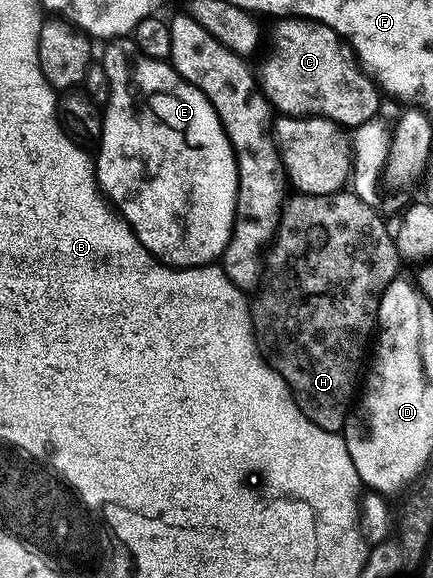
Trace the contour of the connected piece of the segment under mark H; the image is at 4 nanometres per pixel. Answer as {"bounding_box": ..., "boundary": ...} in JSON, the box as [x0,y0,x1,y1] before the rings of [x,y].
{"bounding_box":[251,188,403,432],"boundary":[[[345,188],[338,190],[336,194],[294,193],[281,208],[281,218],[277,221],[277,231],[273,233],[273,241],[269,243],[267,253],[263,259],[261,280],[251,298],[251,317],[253,319],[253,336],[256,349],[260,350],[261,357],[273,367],[277,375],[289,386],[289,393],[292,394],[293,399],[299,404],[299,408],[303,413],[324,430],[341,432],[345,429],[345,420],[351,413],[355,395],[359,390],[359,379],[363,374],[363,363],[367,358],[367,347],[375,334],[379,300],[387,286],[398,278],[400,270],[397,269],[403,265],[403,259],[397,252],[394,235],[391,233],[390,228],[388,230],[385,227],[385,222],[381,219],[379,210],[376,205],[365,203],[357,194]]]}

